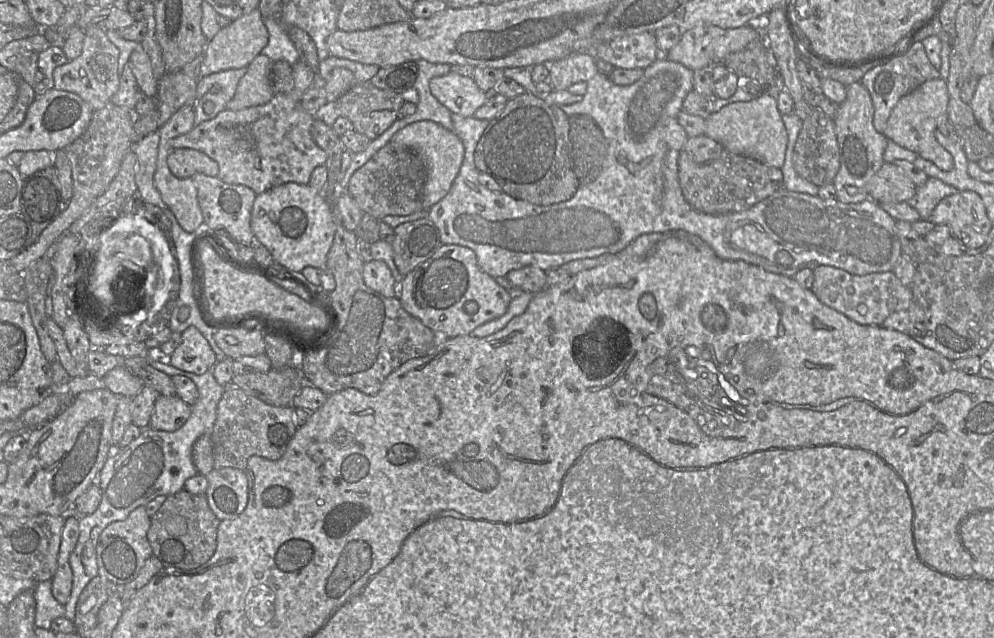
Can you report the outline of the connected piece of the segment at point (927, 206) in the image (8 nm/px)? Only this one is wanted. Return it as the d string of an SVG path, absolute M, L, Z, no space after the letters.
M928 177L926 183L917 187L916 194L906 201L920 215L921 219L929 219L936 205L945 197L958 190L935 177Z

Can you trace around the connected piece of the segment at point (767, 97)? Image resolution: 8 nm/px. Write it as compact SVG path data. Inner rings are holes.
M767 92L750 101L737 101L723 106L719 111L710 114L705 119L705 124L705 135L730 152L755 159L768 166L783 166L788 135L773 92Z

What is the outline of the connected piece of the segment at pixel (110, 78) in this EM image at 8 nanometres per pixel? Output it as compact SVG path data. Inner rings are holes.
M98 27L84 30L81 54L67 63L57 66L53 71L54 88L77 94L93 111L104 108L119 88L117 73L118 48L108 39L106 33Z

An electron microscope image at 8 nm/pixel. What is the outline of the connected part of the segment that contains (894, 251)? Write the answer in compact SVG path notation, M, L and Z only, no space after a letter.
M577 52L569 55L564 59L550 63L549 82L552 86L552 92L554 90L567 90L572 84L578 82L587 82L587 91L584 94L581 102L570 105L563 105L559 107L569 117L576 114L586 114L591 116L599 124L608 141L608 153L600 175L593 182L584 186L580 186L574 196L569 200L550 206L539 206L524 200L515 199L504 192L491 191L479 182L478 175L480 171L477 169L474 160L476 146L481 139L484 131L488 127L490 121L478 119L475 116L464 117L462 115L452 113L453 131L461 139L465 148L464 159L460 171L455 178L450 191L443 199L441 199L438 203L436 203L429 209L428 214L428 218L431 219L431 221L437 226L440 232L440 239L442 244L454 244L472 249L476 254L479 267L494 279L497 277L505 277L510 271L517 270L525 266L536 266L547 272L553 268L558 268L561 265L573 260L593 258L602 254L616 254L626 248L632 241L634 241L638 236L642 234L666 232L672 230L684 230L686 232L699 236L713 249L716 255L721 259L742 260L747 263L760 266L769 272L781 274L788 277L793 277L798 271L804 268L809 268L813 270L819 265L833 266L843 269L854 275L866 275L869 273L893 271L898 259L903 255L900 241L895 232L895 223L897 220L890 216L885 210L881 208L881 206L877 202L871 200L870 198L860 203L843 203L836 198L821 199L817 195L812 196L807 193L799 193L780 189L769 197L750 207L749 209L740 212L732 212L726 214L706 214L693 209L685 200L678 179L678 158L683 145L688 139L688 135L684 128L679 124L677 117L678 113L683 110L682 104L684 98L693 89L692 80L694 71L678 62L667 59L665 55L660 55L651 65L643 70L643 76L638 81L636 81L632 85L620 86L613 83L610 80L609 76L598 73L598 69L596 67L596 58L592 54L593 52Z

